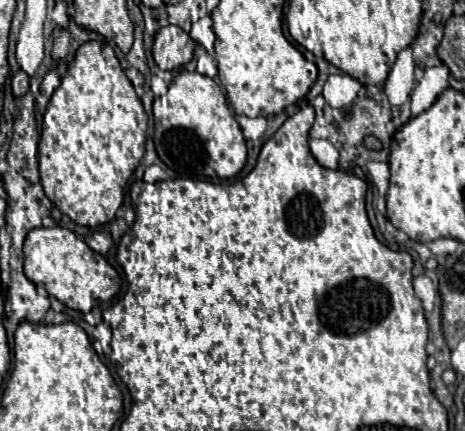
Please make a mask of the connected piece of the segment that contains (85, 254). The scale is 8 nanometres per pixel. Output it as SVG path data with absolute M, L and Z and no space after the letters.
M37 227L31 229L23 243L25 253L25 275L35 285L47 289L47 293L69 309L89 313L101 301L109 301L121 287L117 271L107 263L105 257L89 249L89 245L67 227Z

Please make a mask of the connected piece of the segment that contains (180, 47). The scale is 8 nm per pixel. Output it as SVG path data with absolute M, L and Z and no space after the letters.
M167 25L159 29L159 33L155 35L153 59L159 69L173 71L191 61L193 49L195 49L193 39L181 27Z

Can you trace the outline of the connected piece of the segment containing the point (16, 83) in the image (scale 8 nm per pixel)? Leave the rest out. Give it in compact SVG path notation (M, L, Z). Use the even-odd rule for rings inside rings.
M17 71L11 79L11 87L15 97L23 97L29 91L29 75L25 71Z

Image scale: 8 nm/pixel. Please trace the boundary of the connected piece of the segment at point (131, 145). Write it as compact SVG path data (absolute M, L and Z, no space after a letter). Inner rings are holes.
M101 41L83 43L43 113L39 175L45 195L61 209L61 213L69 215L71 221L79 225L97 227L113 221L117 209L123 205L123 189L145 153L146 131L147 113L143 111L143 103L135 95L131 81L121 69L115 51Z

